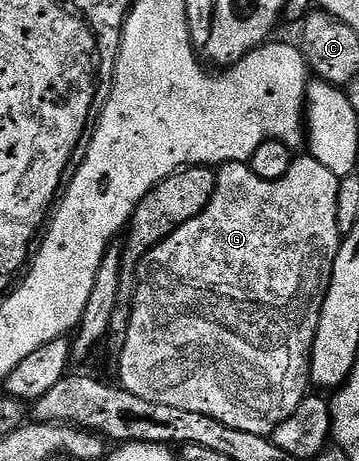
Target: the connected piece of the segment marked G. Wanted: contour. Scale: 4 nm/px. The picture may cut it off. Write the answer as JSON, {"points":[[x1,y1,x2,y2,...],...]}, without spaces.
{"points":[[310,156,296,157,289,172,281,180,261,180,245,162,224,162,215,175,217,188,213,200,193,220,181,224,163,242,155,245,141,260,135,274,135,303,129,320,129,336,119,357,119,378,124,390,141,396,141,400,153,400,153,404,169,404,169,408,185,408,185,412,201,412,201,416,213,416,237,432,253,432,264,436,274,435,275,429,308,397,307,386,311,380,311,349,317,336,317,324,321,320,321,308,333,280,333,264,339,255,341,233,338,228,338,188,340,178,333,176,325,164,317,164]]}

